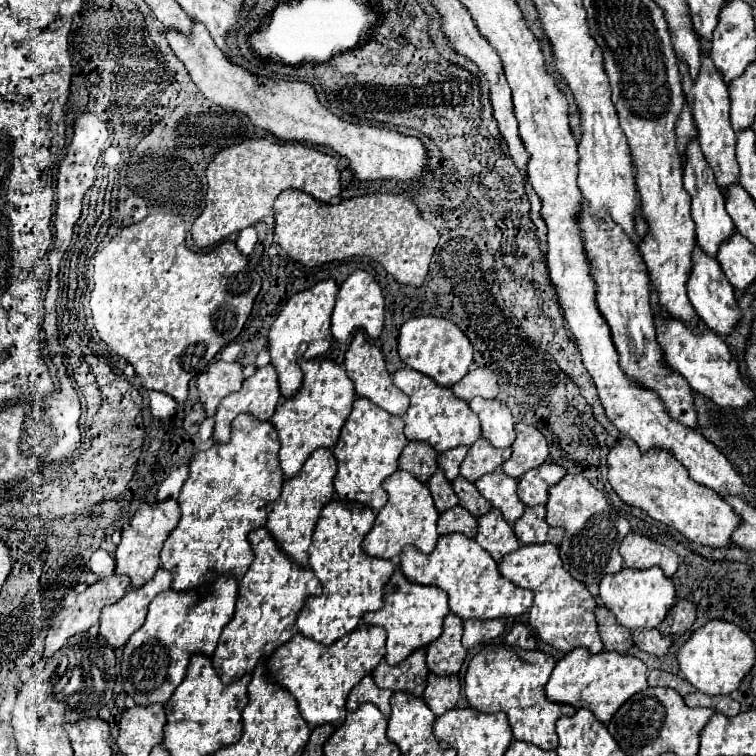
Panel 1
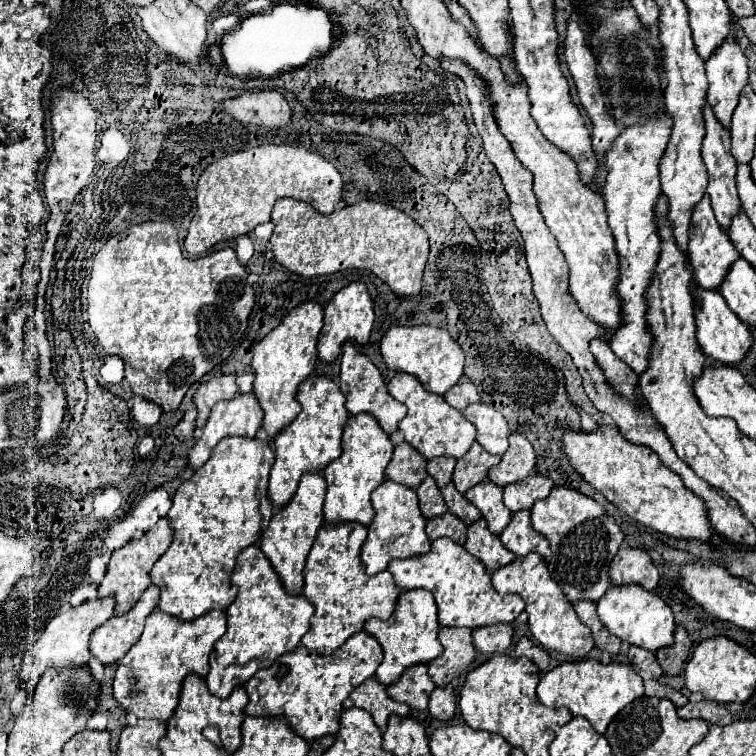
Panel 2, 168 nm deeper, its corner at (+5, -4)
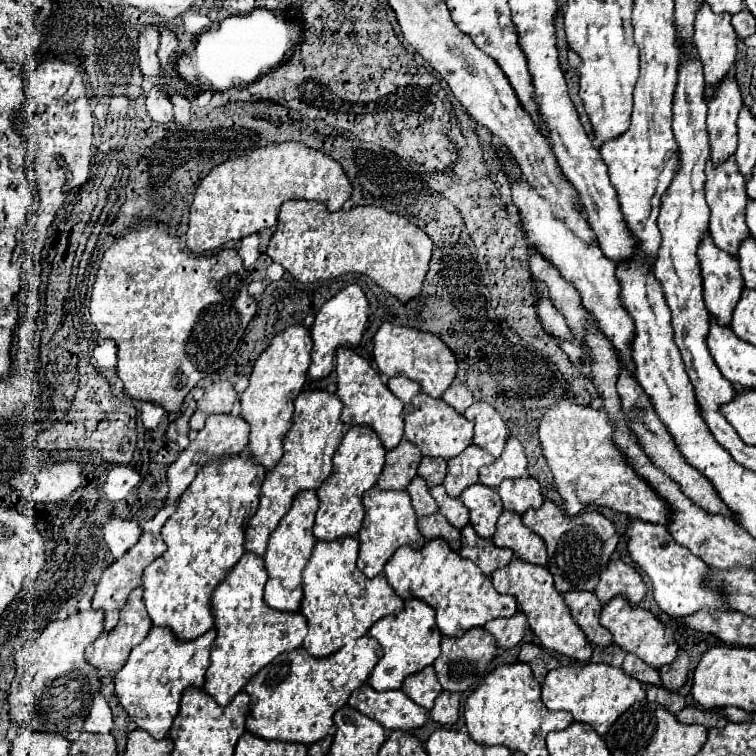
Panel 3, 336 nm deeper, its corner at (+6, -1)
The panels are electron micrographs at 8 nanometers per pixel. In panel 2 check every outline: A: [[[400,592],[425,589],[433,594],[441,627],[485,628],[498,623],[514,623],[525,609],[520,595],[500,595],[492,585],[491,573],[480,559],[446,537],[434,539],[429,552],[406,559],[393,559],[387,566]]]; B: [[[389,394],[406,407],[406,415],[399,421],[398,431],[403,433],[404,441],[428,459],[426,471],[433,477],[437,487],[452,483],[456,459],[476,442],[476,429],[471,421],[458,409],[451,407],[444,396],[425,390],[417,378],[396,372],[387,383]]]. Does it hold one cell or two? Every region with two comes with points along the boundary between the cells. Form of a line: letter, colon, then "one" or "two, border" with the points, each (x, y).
A: one
B: two, border (428, 460), (441, 455), (451, 456), (455, 460)

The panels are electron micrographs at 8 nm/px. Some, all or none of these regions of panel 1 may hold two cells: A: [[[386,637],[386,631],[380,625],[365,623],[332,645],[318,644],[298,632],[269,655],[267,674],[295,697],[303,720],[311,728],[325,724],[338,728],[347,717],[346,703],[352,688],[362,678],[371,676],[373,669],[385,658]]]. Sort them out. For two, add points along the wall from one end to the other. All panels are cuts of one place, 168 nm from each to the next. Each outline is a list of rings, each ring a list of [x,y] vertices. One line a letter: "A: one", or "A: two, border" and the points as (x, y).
A: one

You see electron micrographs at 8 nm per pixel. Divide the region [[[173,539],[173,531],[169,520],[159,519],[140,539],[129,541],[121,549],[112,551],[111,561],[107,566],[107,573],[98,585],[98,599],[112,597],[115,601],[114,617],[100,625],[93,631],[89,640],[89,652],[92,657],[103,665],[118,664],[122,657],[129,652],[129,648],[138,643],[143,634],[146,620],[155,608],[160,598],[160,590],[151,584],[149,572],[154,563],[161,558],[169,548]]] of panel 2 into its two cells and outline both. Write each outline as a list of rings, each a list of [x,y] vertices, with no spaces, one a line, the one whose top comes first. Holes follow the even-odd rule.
[[[162,518],[145,535],[142,535],[140,539],[129,541],[121,549],[112,551],[111,561],[109,561],[107,566],[107,573],[105,573],[104,579],[98,585],[98,599],[109,597],[114,599],[114,616],[124,615],[124,613],[127,613],[137,603],[141,593],[151,584],[149,572],[151,572],[158,558],[161,558],[164,551],[169,548],[172,539],[173,531],[170,527],[169,520]]]
[[[149,584],[139,596],[137,603],[127,613],[114,616],[93,631],[89,640],[89,652],[103,665],[118,664],[129,648],[138,643],[143,634],[146,620],[160,598],[160,590]]]

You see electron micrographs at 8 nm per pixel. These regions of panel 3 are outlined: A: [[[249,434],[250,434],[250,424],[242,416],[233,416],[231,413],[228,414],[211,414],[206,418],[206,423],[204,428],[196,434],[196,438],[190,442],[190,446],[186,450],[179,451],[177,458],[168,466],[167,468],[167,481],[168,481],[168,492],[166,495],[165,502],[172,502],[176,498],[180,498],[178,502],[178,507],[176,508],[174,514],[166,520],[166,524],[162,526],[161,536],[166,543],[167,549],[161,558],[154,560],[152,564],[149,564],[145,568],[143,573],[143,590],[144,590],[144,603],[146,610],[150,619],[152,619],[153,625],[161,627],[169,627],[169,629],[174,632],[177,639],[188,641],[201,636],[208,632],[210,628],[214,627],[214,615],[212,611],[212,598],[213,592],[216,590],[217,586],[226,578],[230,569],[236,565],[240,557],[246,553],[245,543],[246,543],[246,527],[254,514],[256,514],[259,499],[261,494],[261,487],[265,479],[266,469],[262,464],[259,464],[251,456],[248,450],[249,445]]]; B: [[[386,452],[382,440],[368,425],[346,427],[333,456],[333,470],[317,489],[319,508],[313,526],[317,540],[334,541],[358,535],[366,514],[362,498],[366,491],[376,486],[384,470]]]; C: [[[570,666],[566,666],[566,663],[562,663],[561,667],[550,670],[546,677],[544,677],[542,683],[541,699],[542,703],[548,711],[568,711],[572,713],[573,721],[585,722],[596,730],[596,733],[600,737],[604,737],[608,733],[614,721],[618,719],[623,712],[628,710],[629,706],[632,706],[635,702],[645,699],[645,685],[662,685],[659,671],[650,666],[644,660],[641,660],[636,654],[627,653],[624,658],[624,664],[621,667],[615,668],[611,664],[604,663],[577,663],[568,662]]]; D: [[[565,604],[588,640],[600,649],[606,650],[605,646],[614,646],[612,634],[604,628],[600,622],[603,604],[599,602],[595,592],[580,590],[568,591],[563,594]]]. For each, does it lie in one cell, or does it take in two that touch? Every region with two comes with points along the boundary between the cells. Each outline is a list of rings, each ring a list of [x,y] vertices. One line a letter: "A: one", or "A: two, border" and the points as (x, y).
A: two, border (246, 451), (226, 456), (213, 456), (197, 471), (179, 497)
B: one
C: two, border (621, 667), (625, 673), (635, 677), (644, 685)
D: one

